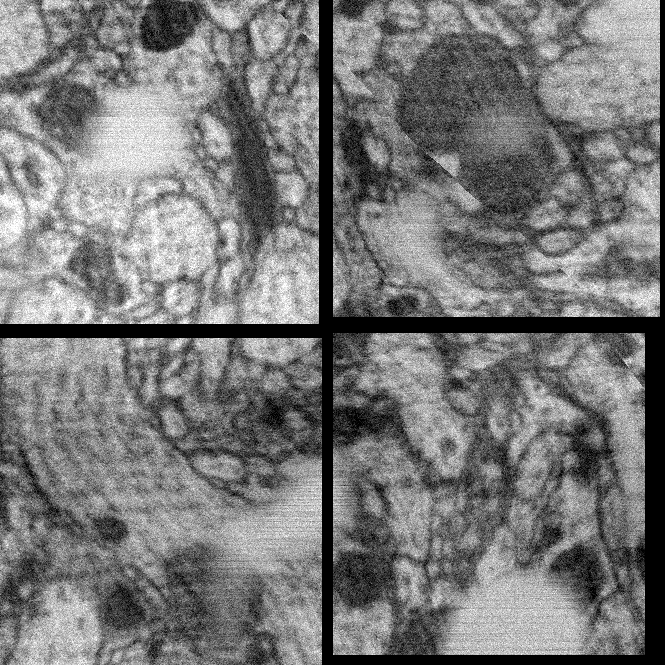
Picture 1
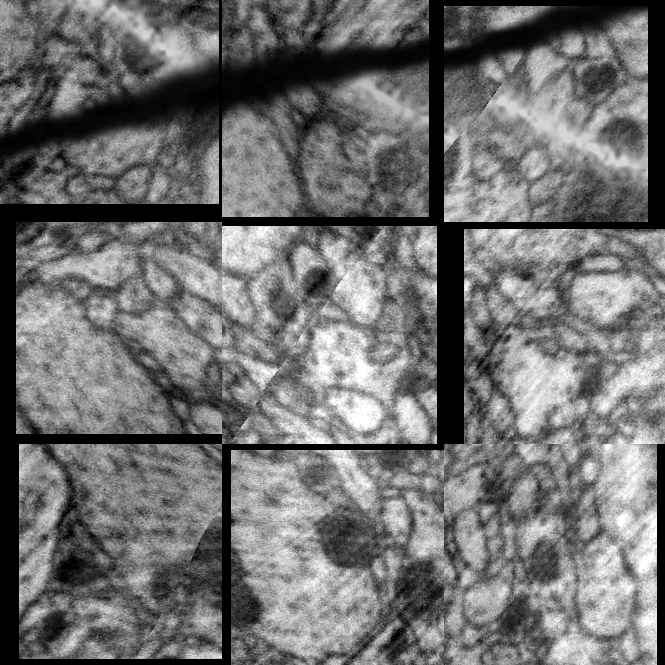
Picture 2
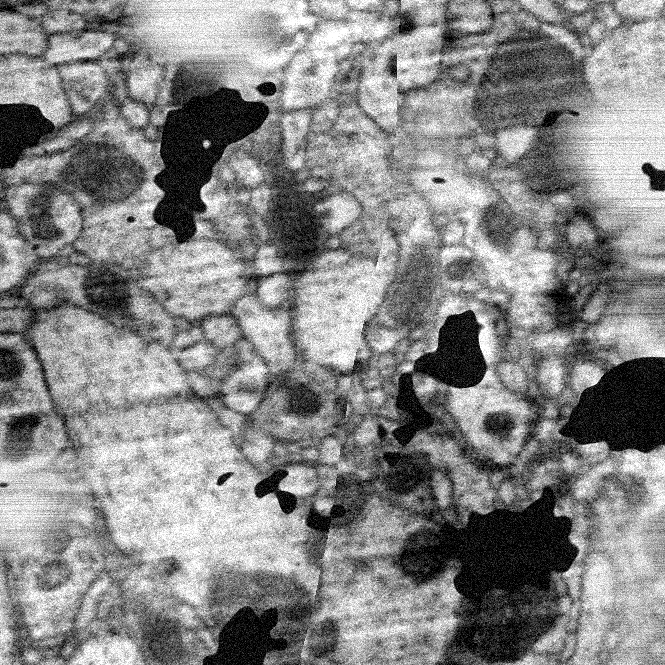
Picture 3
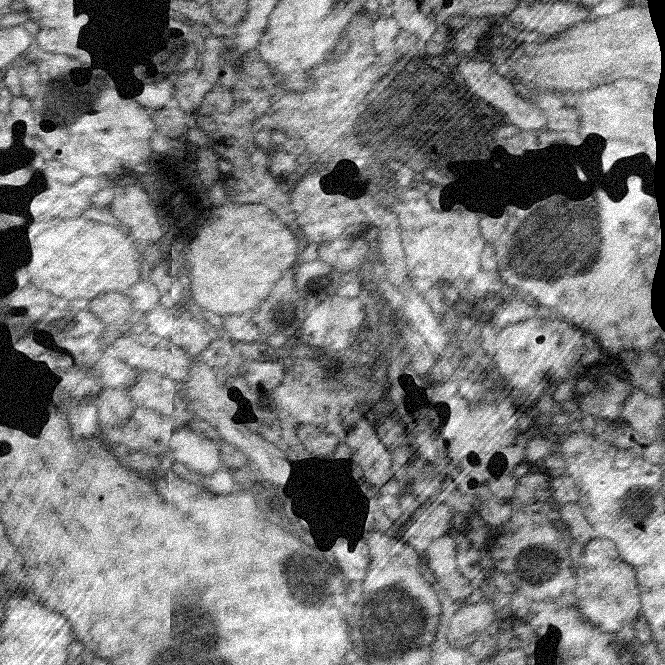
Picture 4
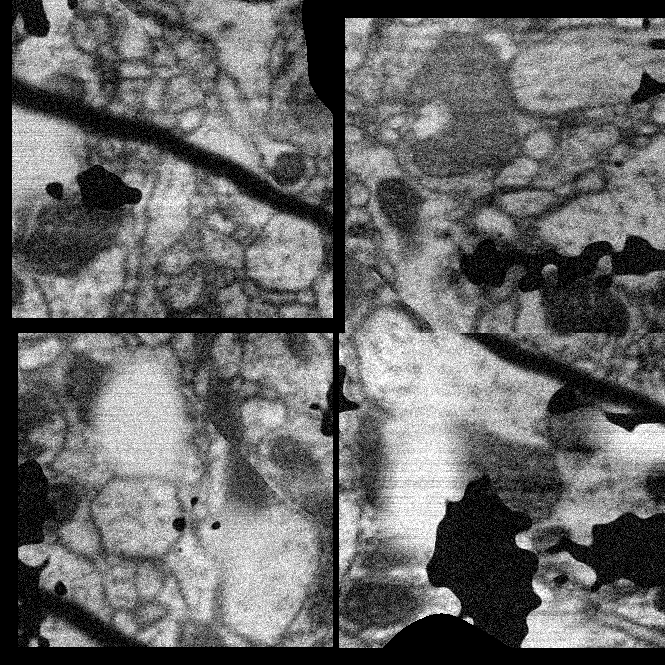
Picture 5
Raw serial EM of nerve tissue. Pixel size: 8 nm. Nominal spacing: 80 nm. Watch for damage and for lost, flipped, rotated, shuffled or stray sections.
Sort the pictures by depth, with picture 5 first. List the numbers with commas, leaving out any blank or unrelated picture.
5, 3, 1, 4, 2

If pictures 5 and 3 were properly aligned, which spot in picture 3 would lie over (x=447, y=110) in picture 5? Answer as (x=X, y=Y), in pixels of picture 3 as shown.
(x=529, y=120)

